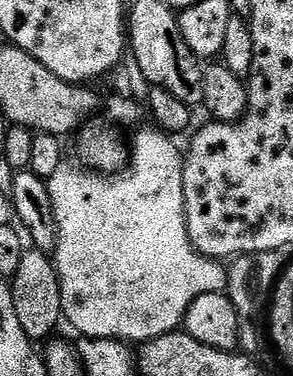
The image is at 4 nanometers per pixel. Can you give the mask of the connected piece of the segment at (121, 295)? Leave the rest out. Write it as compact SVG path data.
M152 128L140 130L142 133L133 141L129 169L123 170L118 177L92 173L81 165L62 163L49 181L57 224L55 264L63 307L67 311L67 321L81 335L144 343L164 333L180 330L185 312L199 295L226 292L226 266L217 259L207 260L198 249L194 249L185 230L182 146L177 146L168 132Z

